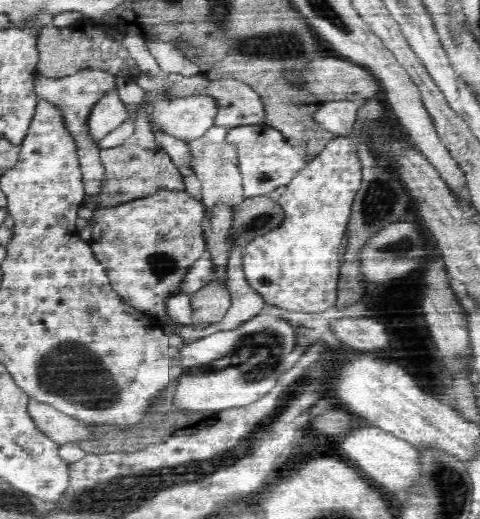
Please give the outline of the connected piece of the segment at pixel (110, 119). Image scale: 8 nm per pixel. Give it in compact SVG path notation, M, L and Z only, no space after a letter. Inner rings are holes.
M117 90L107 91L89 113L89 134L93 142L100 142L103 137L117 129L123 121L129 119L129 111L119 98Z

